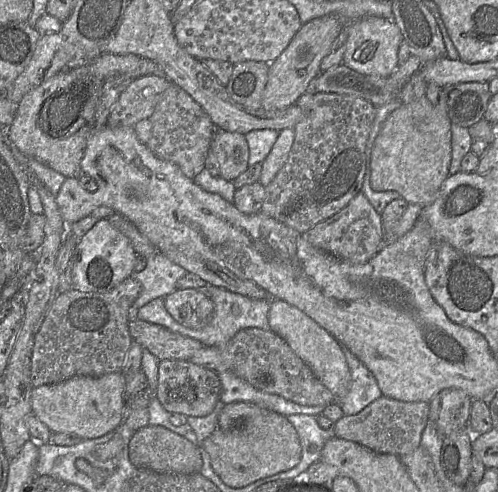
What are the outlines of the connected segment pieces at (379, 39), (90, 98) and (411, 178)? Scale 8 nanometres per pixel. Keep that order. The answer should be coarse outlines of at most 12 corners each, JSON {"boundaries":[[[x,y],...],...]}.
{"boundaries":[[[377,16],[348,24],[343,64],[387,78],[403,35]],[[65,69],[18,103],[7,139],[66,178],[104,81]],[[426,96],[386,118],[371,187],[422,207],[449,176],[451,122]]]}

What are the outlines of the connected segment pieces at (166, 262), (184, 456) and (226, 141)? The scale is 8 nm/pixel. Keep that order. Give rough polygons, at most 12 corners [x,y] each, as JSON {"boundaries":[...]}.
{"boundaries":[[[162,253],[130,276],[141,284],[141,308],[178,289],[188,273]],[[161,425],[136,430],[128,454],[137,469],[200,473],[196,445]],[[216,128],[210,152],[220,177],[234,181],[249,166],[244,134]]]}

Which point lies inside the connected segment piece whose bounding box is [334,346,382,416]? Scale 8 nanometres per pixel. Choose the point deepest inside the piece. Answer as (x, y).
(364, 390)

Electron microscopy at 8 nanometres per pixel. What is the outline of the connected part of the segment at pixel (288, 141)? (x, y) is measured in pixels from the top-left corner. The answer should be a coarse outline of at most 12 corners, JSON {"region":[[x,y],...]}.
{"region":[[294,128],[279,131],[262,162],[259,182],[269,185],[285,164],[294,142]]}

